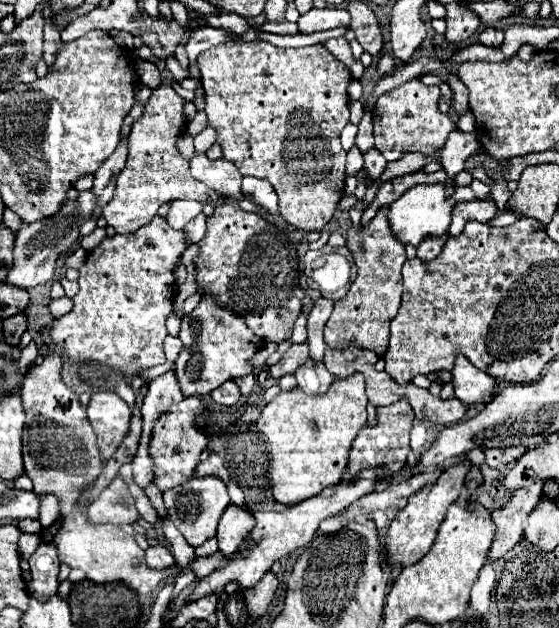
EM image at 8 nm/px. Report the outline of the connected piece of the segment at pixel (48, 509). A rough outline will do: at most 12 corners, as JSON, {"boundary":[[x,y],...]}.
{"boundary":[[43,496],[37,516],[43,528],[49,528],[59,516],[55,496]]}

